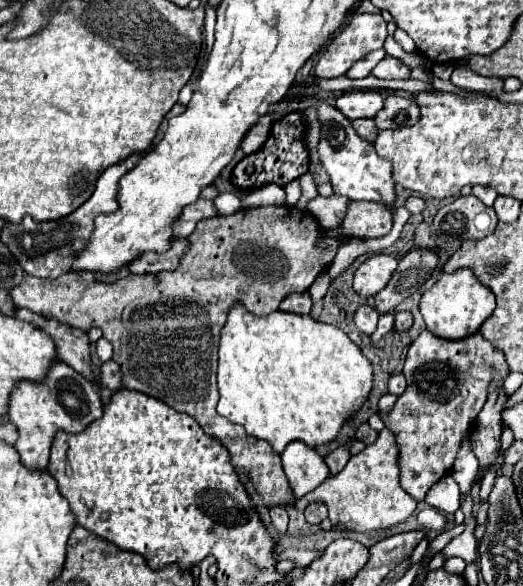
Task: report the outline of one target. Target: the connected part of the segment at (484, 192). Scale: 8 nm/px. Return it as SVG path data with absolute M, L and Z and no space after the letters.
M474 185L474 187L472 187L472 193L474 193L484 205L488 205L488 207L494 203L494 199L496 199L496 195L498 195L498 193L494 193L494 189L482 187L482 185Z

